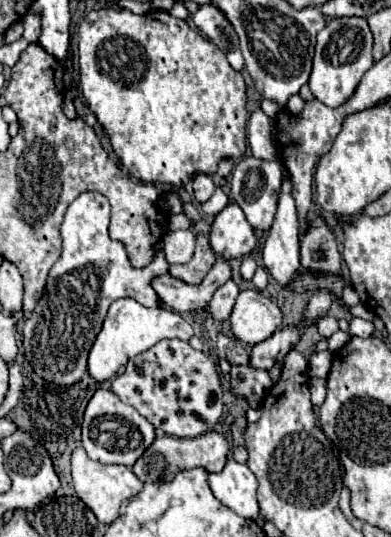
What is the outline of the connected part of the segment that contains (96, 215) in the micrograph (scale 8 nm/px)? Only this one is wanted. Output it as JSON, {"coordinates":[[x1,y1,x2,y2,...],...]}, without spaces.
{"coordinates":[[96,191,80,193,66,211,60,229,64,241,62,257,50,269,46,291,22,331,24,357,34,367,34,373,48,383,68,387,84,377,88,351,100,333,110,303,120,297,132,297,146,307,158,307,162,303,152,289,152,281,170,269,164,257,164,243,158,241,154,245,154,257,146,267,132,267,124,243,110,239,108,223,110,203]]}

